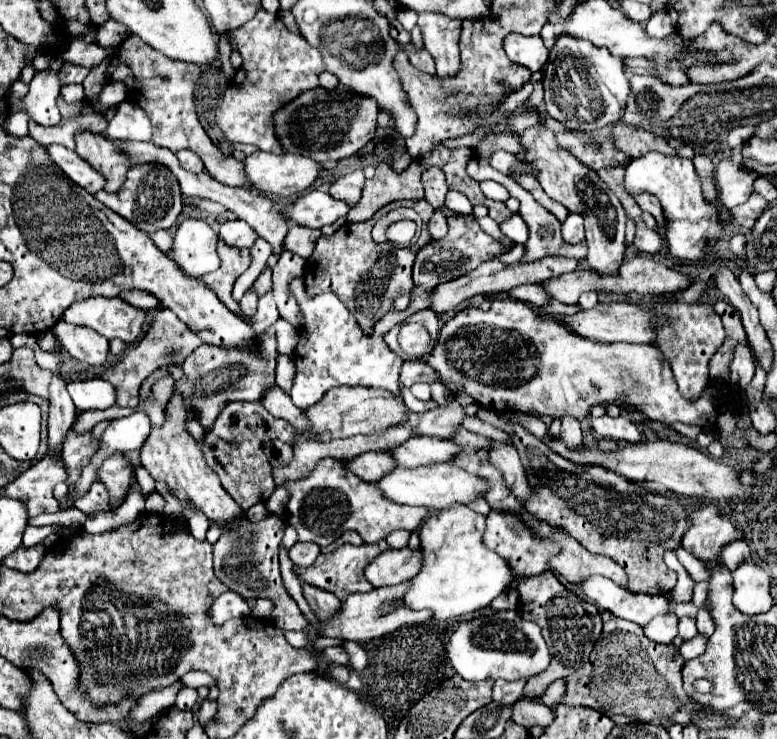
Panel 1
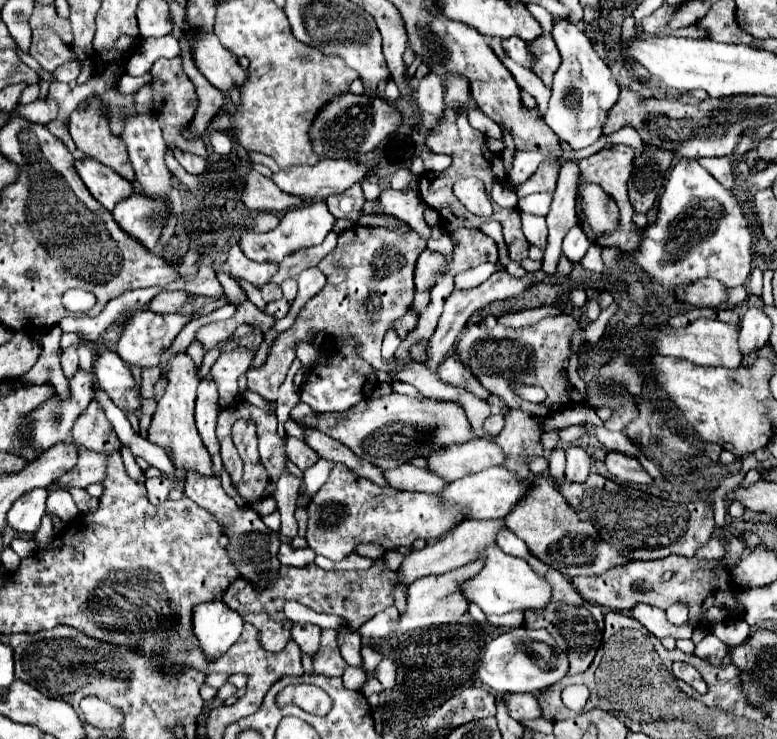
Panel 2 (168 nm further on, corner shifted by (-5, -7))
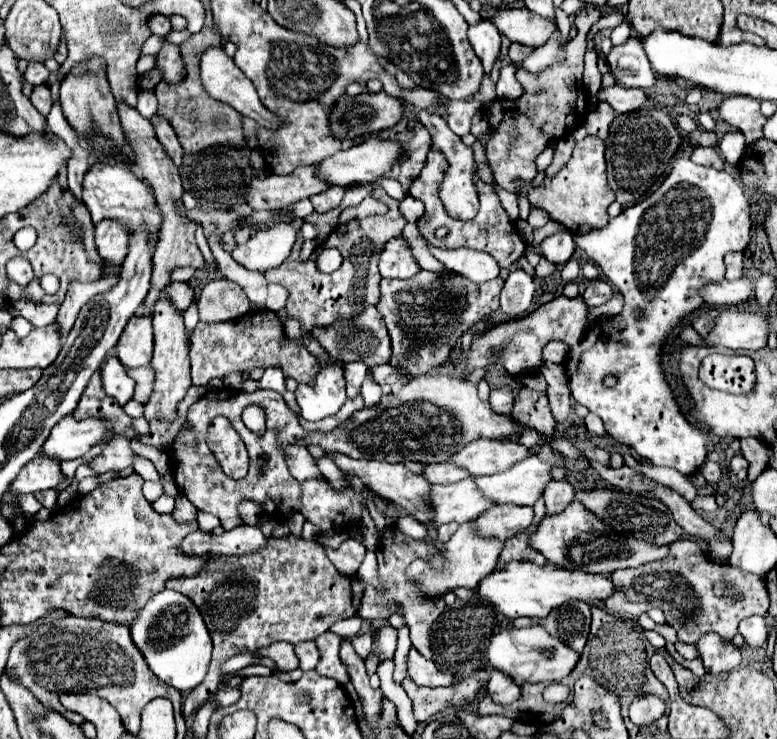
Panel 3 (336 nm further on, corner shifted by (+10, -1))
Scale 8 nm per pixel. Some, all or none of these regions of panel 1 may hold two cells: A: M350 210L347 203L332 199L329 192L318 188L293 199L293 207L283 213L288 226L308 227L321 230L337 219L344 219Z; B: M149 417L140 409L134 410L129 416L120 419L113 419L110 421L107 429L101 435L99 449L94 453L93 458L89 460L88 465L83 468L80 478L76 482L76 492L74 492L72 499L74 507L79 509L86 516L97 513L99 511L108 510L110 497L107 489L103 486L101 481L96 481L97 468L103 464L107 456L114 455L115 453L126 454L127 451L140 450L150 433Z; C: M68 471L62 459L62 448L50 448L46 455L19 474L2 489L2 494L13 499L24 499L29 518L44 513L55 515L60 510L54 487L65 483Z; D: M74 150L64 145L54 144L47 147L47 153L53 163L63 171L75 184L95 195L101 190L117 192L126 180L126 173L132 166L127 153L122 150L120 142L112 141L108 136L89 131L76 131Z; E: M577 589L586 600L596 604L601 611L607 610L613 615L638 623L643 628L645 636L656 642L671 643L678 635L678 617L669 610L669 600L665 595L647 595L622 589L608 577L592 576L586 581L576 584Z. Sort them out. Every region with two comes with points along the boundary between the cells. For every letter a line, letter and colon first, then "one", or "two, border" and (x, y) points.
A: one
B: two, border (96, 481), (88, 487), (81, 497), (73, 500)
C: one
D: two, border (74, 149), (102, 174), (105, 179), (104, 188)
E: two, border (672, 614), (657, 615), (642, 627)

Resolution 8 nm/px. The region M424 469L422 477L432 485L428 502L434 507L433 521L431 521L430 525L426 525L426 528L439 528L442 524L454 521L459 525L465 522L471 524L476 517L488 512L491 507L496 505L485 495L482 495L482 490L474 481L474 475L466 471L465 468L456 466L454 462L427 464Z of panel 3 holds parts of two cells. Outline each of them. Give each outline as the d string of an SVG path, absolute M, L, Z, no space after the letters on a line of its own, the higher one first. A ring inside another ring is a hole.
M442 462L427 464L422 474L423 479L429 481L431 485L446 485L460 482L464 478L472 476L471 473L455 465L454 462Z
M474 475L460 482L446 485L432 485L428 502L434 507L433 521L426 528L439 528L448 522L472 523L476 517L488 512L496 503L482 495L474 481Z

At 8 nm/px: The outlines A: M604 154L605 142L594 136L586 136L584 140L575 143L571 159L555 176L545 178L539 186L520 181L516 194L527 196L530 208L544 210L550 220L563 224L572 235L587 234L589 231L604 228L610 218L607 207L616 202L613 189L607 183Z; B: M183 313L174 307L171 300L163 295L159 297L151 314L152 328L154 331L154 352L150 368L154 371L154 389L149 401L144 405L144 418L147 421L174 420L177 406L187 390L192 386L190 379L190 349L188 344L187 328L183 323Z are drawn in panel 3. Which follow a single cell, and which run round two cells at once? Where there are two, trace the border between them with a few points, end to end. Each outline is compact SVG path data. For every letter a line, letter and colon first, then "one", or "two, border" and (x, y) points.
A: one
B: one

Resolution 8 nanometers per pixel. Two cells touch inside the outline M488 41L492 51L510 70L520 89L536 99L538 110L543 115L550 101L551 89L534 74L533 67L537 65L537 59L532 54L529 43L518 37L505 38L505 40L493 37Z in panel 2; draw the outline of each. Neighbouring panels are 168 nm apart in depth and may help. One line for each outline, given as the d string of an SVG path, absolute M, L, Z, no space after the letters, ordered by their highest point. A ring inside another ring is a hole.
M493 37L488 41L492 51L496 54L497 58L500 59L500 62L510 70L520 89L528 92L536 99L538 110L540 110L540 113L543 115L550 101L551 89L542 82L539 76L534 74L533 69L519 66L506 55L501 46L501 38Z
M505 38L505 40L501 42L501 46L506 55L519 66L533 69L533 67L537 65L537 59L534 54L532 54L529 43L526 43L522 38Z

